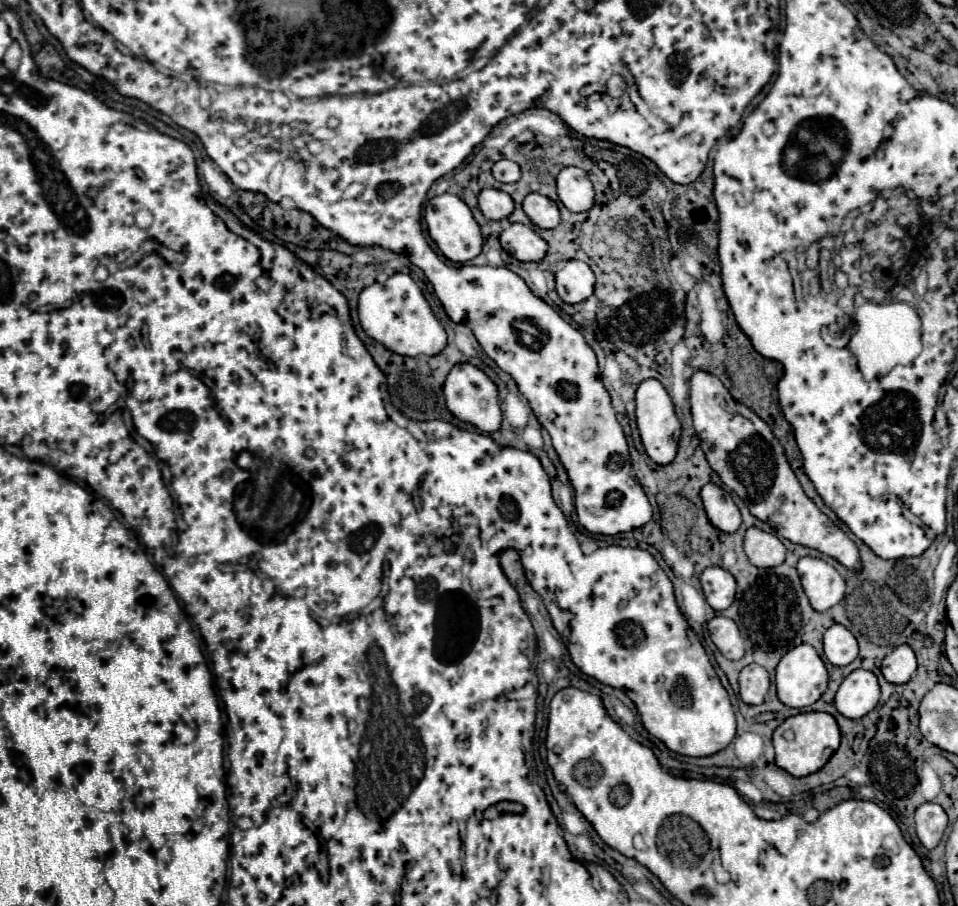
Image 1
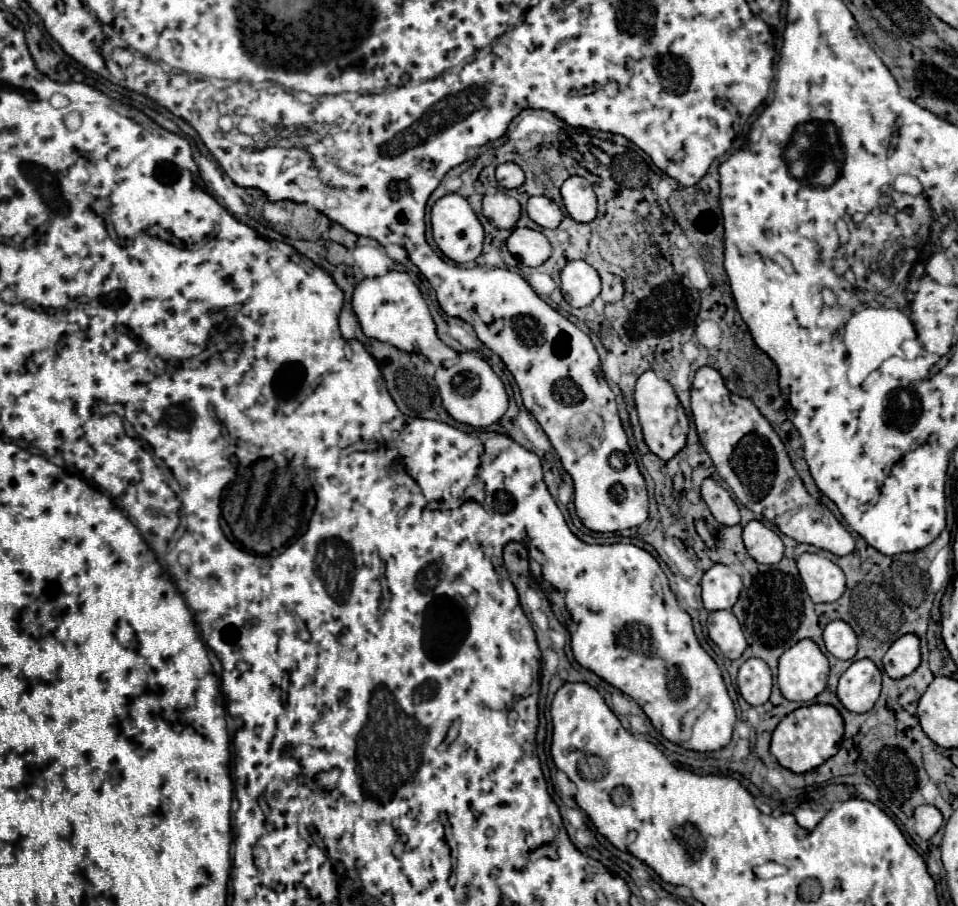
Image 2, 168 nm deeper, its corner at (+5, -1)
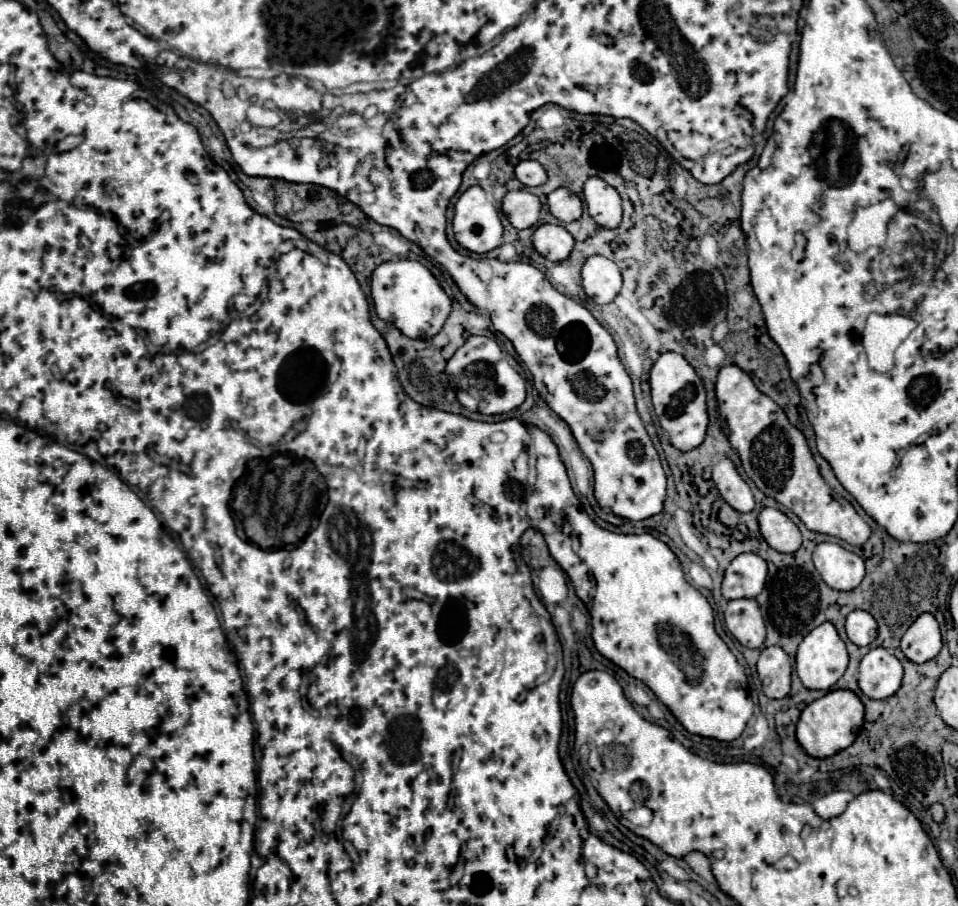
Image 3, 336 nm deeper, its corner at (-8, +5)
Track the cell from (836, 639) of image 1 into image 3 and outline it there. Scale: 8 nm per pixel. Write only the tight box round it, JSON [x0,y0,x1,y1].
[846,611,878,647]

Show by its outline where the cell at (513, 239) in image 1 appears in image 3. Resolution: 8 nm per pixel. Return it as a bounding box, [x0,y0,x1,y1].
[532,225,574,261]

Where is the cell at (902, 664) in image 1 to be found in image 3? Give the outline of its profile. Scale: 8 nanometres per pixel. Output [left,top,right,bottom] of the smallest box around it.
[902,613,942,663]

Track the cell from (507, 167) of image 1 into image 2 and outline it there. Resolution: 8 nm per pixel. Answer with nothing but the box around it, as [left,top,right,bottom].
[497,163,525,189]

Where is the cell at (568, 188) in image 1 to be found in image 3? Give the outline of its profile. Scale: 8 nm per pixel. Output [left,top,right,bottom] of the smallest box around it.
[584,177,622,229]

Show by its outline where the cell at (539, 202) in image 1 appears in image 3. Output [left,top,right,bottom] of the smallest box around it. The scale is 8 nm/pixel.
[546,187,582,223]

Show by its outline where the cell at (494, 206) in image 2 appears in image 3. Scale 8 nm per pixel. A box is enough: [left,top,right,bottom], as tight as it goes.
[502,189,540,229]

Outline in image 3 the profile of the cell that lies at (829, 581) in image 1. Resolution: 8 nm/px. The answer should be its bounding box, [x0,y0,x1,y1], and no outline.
[814,543,864,591]

